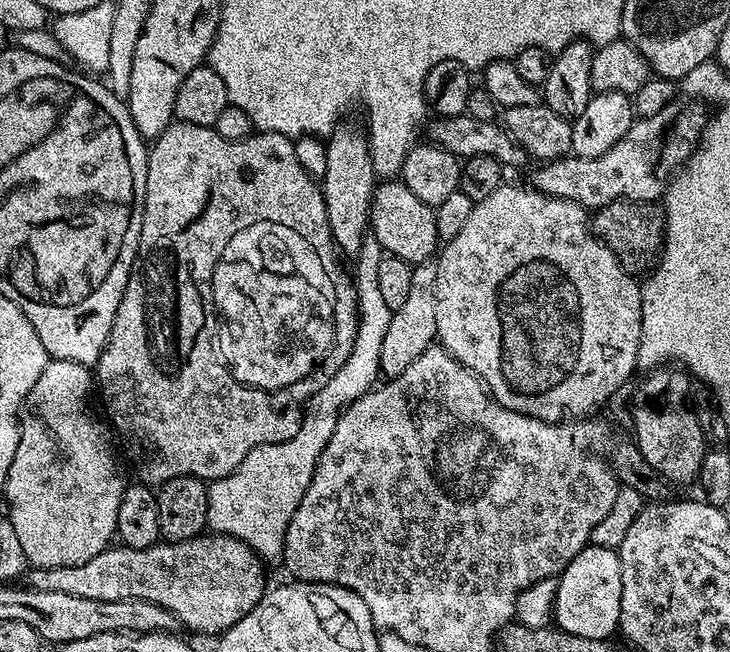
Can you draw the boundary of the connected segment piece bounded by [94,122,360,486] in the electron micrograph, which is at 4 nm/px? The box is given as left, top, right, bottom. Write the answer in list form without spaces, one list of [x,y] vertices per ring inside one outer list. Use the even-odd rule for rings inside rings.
[[[173,122],[169,124],[167,130],[161,136],[157,136],[155,140],[151,141],[148,150],[148,169],[146,170],[146,198],[144,199],[144,213],[142,214],[142,234],[140,235],[140,245],[136,251],[136,263],[132,266],[132,274],[126,282],[126,290],[118,302],[118,310],[114,314],[114,326],[108,335],[108,347],[100,356],[99,362],[94,365],[94,380],[98,385],[98,396],[100,392],[101,398],[104,399],[104,408],[108,411],[108,416],[112,419],[112,424],[116,427],[121,442],[124,443],[124,452],[132,459],[132,468],[136,471],[135,479],[137,481],[149,486],[159,486],[167,480],[173,480],[179,476],[197,476],[198,479],[205,482],[221,480],[223,476],[230,475],[242,463],[246,454],[250,454],[250,450],[254,450],[263,444],[286,442],[290,438],[294,438],[294,434],[298,434],[298,430],[302,426],[302,422],[296,422],[296,418],[298,418],[296,408],[298,406],[286,406],[286,410],[284,410],[284,404],[292,404],[292,402],[302,404],[302,398],[306,398],[306,394],[312,396],[318,394],[318,390],[322,390],[322,386],[326,386],[326,382],[330,382],[330,378],[334,378],[334,374],[338,374],[338,366],[342,366],[346,362],[346,358],[350,358],[350,350],[354,350],[356,328],[360,322],[360,308],[353,277],[349,273],[348,276],[344,273],[344,268],[340,265],[339,259],[341,260],[341,257],[338,255],[336,243],[332,241],[332,235],[330,234],[330,222],[326,218],[326,202],[324,201],[321,185],[313,180],[312,175],[306,170],[302,170],[302,162],[298,162],[298,158],[294,154],[294,143],[289,137],[273,132],[257,131],[241,140],[227,140],[216,132],[215,127],[207,128],[206,126]],[[258,218],[276,220],[276,226],[292,228],[290,232],[294,232],[296,236],[300,236],[304,240],[304,244],[308,246],[308,250],[314,256],[314,262],[318,262],[320,280],[324,284],[328,284],[330,308],[332,308],[334,322],[336,322],[336,330],[334,330],[334,338],[332,338],[332,346],[330,346],[332,350],[330,350],[330,356],[326,358],[326,362],[322,366],[322,372],[318,372],[316,378],[308,378],[308,384],[302,382],[300,386],[292,388],[286,396],[278,396],[276,402],[270,402],[270,404],[268,404],[266,396],[262,396],[258,392],[252,392],[252,394],[248,392],[250,388],[268,390],[266,386],[240,382],[230,372],[230,368],[222,368],[210,356],[208,334],[204,334],[204,332],[200,334],[194,320],[190,320],[190,324],[186,326],[186,318],[202,318],[204,320],[204,312],[202,312],[202,306],[200,306],[202,300],[200,300],[198,294],[200,294],[202,288],[206,290],[210,268],[212,268],[214,260],[220,260],[220,250],[226,250],[226,242],[230,242],[230,236],[236,230],[240,230],[242,226],[246,226],[246,224],[250,224],[252,220],[258,220]]]

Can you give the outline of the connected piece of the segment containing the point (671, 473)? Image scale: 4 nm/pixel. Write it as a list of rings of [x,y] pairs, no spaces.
[[[661,366],[645,376],[648,377],[637,386],[636,397],[630,403],[630,428],[636,431],[634,442],[642,450],[642,458],[646,458],[646,462],[650,462],[665,480],[676,486],[687,480],[695,481],[700,475],[706,441],[695,411],[690,404],[688,408],[690,377],[687,371],[676,366]]]

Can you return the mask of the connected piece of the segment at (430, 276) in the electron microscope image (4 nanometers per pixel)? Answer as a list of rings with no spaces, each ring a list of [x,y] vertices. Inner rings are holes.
[[[423,260],[412,269],[410,290],[404,304],[393,312],[390,326],[386,331],[386,338],[382,341],[382,358],[380,370],[385,377],[391,378],[402,374],[418,354],[433,347],[436,335],[436,283],[438,270],[432,260]]]

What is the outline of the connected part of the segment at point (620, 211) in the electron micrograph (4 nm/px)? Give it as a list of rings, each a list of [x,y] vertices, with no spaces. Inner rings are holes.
[[[615,200],[591,213],[590,228],[627,272],[647,274],[660,259],[660,249],[664,242],[664,214],[655,203]]]

